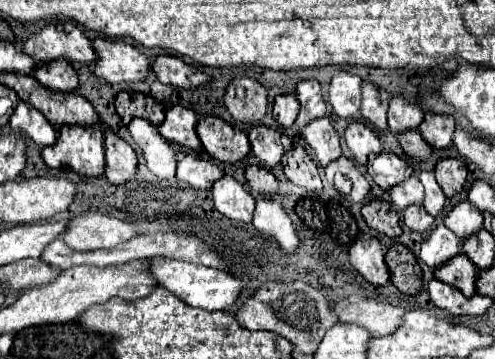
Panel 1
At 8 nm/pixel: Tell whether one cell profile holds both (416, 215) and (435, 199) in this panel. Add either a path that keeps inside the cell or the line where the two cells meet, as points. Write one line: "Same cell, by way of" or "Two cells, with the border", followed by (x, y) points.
Two cells, with the border (423, 205), (424, 208), (428, 211), (428, 214), (431, 214), (435, 218)

